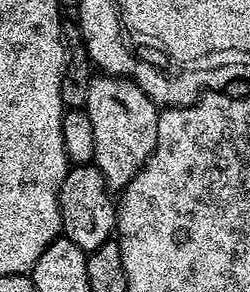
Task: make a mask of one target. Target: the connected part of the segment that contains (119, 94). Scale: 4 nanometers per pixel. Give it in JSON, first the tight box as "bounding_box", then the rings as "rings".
{"bounding_box":[85,74,160,194],"rings":[[[99,74],[89,86],[85,110],[93,125],[93,163],[101,170],[108,189],[115,194],[122,193],[155,148],[160,109],[134,80]]]}

